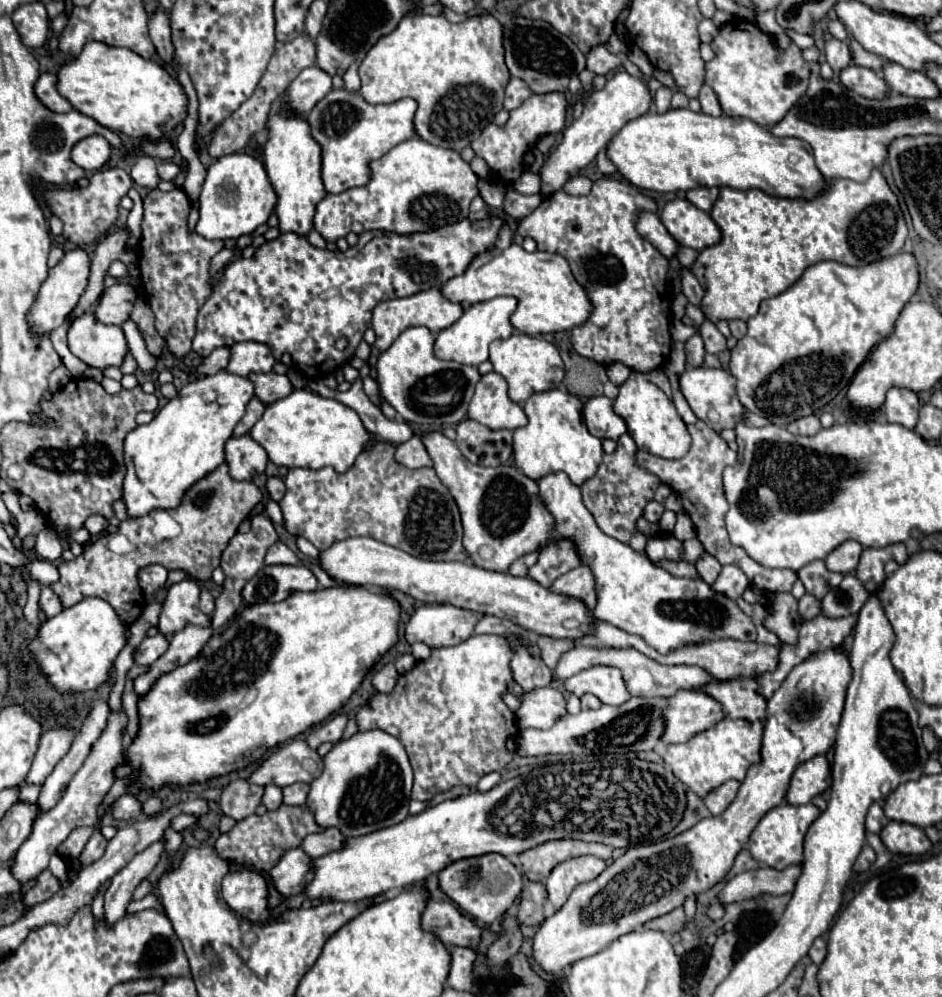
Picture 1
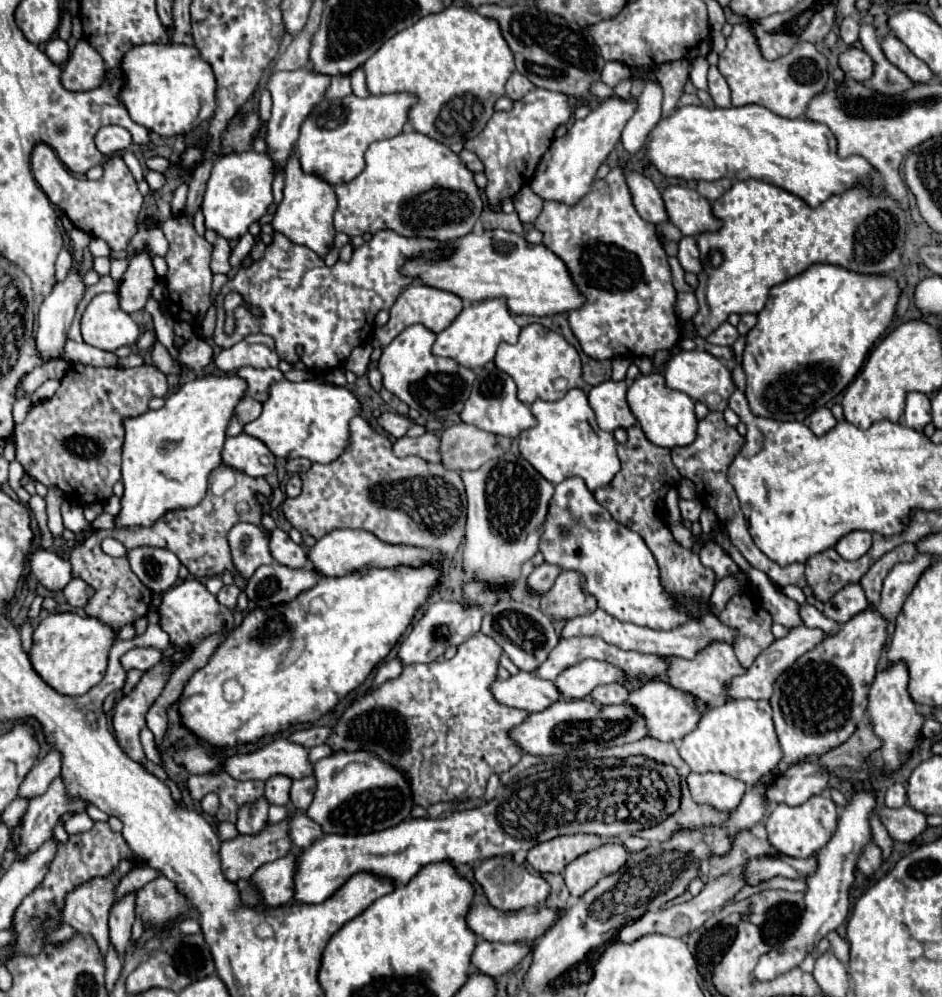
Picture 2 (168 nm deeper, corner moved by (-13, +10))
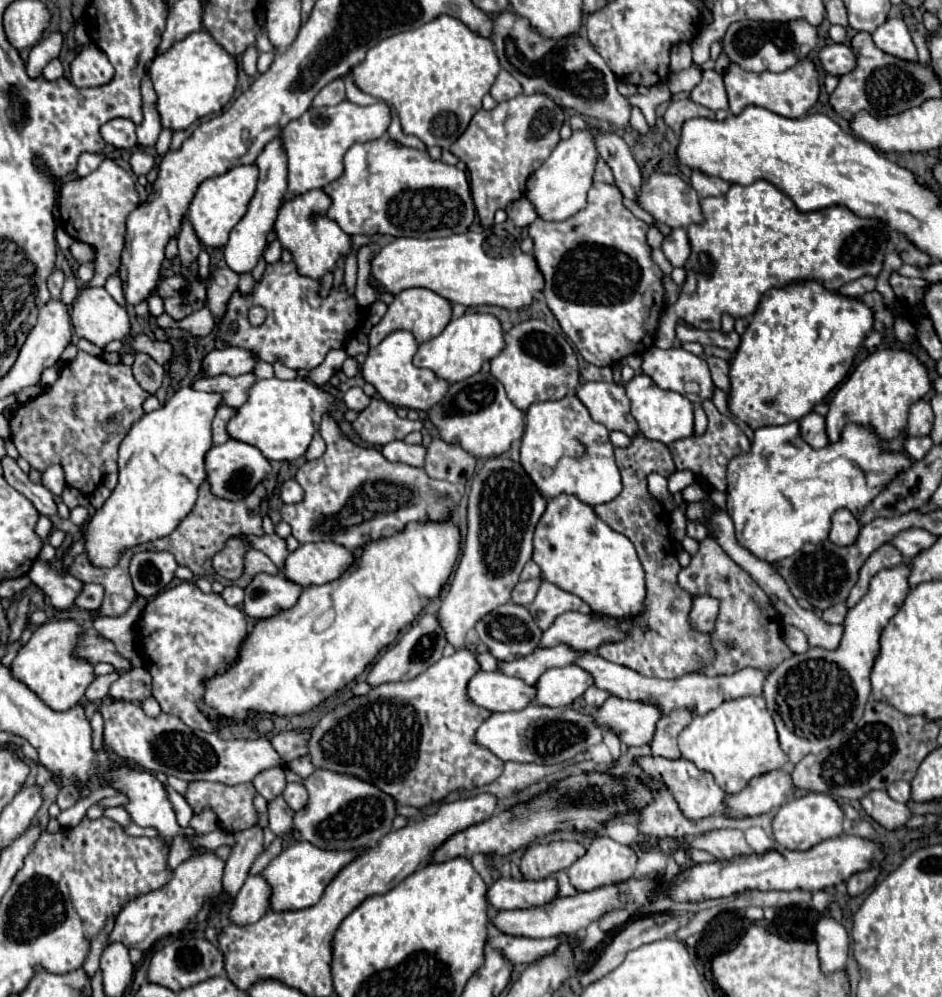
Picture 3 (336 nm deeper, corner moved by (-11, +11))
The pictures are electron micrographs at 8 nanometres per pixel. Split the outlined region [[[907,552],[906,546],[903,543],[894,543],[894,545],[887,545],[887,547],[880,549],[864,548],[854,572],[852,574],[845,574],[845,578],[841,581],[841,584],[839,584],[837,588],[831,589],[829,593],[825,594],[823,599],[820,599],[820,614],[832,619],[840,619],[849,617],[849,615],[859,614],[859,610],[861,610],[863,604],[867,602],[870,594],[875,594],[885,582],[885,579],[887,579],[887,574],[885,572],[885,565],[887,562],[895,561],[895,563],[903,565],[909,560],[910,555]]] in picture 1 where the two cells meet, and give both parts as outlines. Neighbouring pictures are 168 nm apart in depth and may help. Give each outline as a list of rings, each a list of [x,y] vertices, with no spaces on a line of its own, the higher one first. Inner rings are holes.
[[[894,543],[894,545],[887,545],[880,549],[864,548],[857,568],[853,572],[854,577],[861,581],[869,594],[875,594],[887,579],[885,572],[887,562],[895,561],[895,563],[903,565],[909,560],[910,555],[907,552],[903,543]]]
[[[845,574],[837,588],[831,589],[821,600],[821,611],[824,617],[840,619],[859,614],[870,594],[854,574]]]

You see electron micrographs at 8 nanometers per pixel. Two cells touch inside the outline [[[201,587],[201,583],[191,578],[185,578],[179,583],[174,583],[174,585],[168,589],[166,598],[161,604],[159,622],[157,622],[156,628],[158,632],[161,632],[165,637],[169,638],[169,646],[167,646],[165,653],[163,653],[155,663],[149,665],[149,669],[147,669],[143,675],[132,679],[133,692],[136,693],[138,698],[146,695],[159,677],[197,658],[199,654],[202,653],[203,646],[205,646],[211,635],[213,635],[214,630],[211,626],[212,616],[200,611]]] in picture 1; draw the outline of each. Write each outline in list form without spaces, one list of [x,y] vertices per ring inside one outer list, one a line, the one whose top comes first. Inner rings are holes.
[[[185,578],[168,589],[159,612],[158,632],[170,638],[188,625],[211,626],[212,616],[200,611],[201,587],[201,583]]]
[[[188,625],[183,631],[174,633],[169,638],[169,646],[165,653],[155,663],[151,663],[143,675],[132,679],[133,692],[138,698],[146,695],[159,677],[197,658],[213,633],[212,626],[201,627],[198,625]]]

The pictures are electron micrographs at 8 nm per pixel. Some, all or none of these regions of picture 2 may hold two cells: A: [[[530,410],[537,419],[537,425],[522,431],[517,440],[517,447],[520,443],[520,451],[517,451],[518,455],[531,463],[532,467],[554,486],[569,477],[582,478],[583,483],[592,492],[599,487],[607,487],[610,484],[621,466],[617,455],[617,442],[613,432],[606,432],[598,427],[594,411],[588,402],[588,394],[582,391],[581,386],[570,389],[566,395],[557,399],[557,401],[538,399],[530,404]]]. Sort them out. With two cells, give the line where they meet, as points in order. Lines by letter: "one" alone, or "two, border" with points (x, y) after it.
A: one

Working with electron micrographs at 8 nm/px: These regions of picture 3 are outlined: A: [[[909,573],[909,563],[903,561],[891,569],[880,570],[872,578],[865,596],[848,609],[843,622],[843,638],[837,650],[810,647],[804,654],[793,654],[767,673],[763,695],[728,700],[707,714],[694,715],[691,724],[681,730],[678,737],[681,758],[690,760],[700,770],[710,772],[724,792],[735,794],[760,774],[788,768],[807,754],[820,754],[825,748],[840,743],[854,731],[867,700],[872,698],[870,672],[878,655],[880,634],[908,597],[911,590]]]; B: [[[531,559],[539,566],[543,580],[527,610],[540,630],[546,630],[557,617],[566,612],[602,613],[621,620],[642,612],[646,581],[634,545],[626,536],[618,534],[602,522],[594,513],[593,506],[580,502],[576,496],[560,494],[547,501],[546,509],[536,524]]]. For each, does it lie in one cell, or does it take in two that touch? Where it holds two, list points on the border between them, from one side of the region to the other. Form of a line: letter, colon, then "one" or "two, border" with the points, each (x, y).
A: two, border (763, 695), (765, 706), (775, 726), (779, 746), (787, 755), (790, 765)
B: two, border (543, 580), (547, 579), (560, 588), (577, 595), (593, 612)

